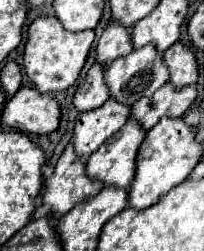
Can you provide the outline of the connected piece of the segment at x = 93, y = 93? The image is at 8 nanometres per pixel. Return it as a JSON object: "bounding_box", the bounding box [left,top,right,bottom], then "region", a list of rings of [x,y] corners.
{"bounding_box":[73,62,109,112],"region":[[[95,62],[87,72],[87,76],[81,80],[73,96],[73,104],[79,112],[99,108],[109,100],[109,90],[103,82],[103,72],[105,72],[105,66],[101,62]]]}

